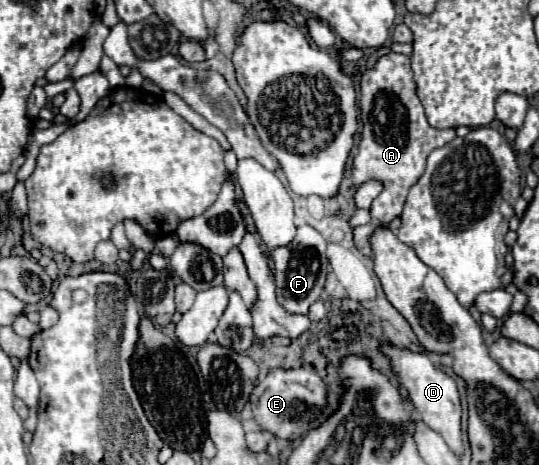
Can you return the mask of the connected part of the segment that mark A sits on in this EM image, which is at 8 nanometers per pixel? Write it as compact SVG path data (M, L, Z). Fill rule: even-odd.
M390 51L380 57L372 69L362 71L360 77L360 111L362 135L358 153L352 163L352 181L360 187L366 181L380 181L382 191L370 207L370 215L380 225L388 225L402 213L408 189L422 177L428 155L444 147L456 137L454 129L434 129L428 125L422 103L412 81L410 57Z

